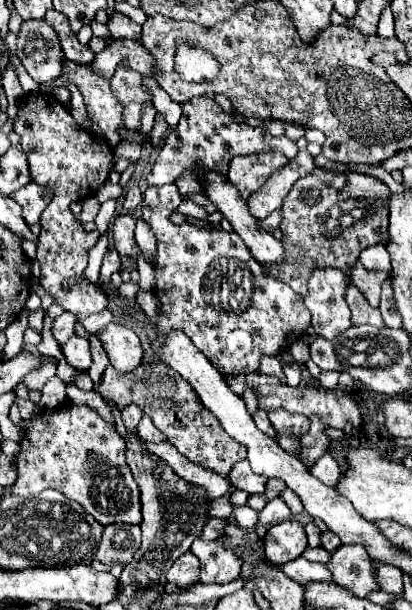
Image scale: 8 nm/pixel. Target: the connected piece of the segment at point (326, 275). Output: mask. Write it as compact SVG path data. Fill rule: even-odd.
M315 269L307 281L305 305L311 311L311 325L323 339L335 339L351 327L351 311L345 301L349 281L343 271Z

